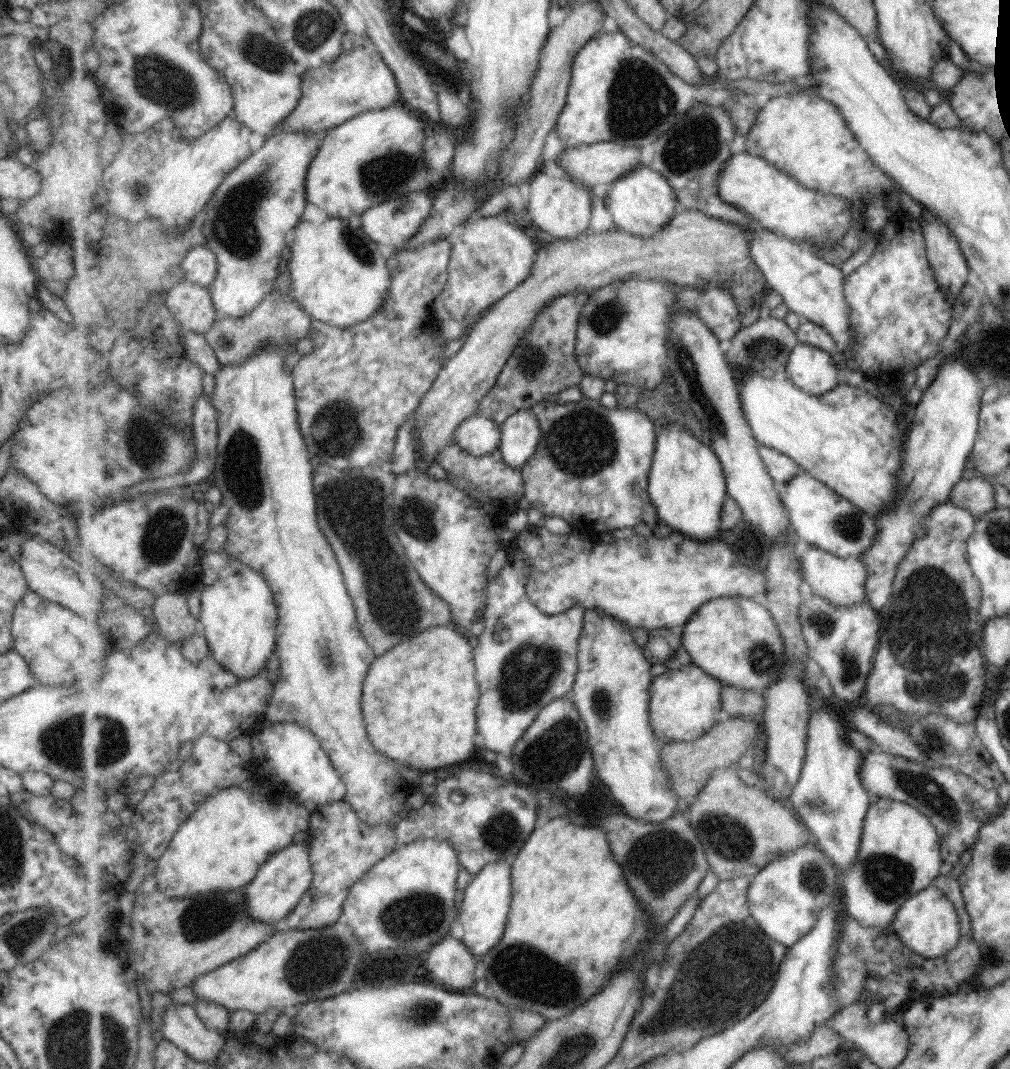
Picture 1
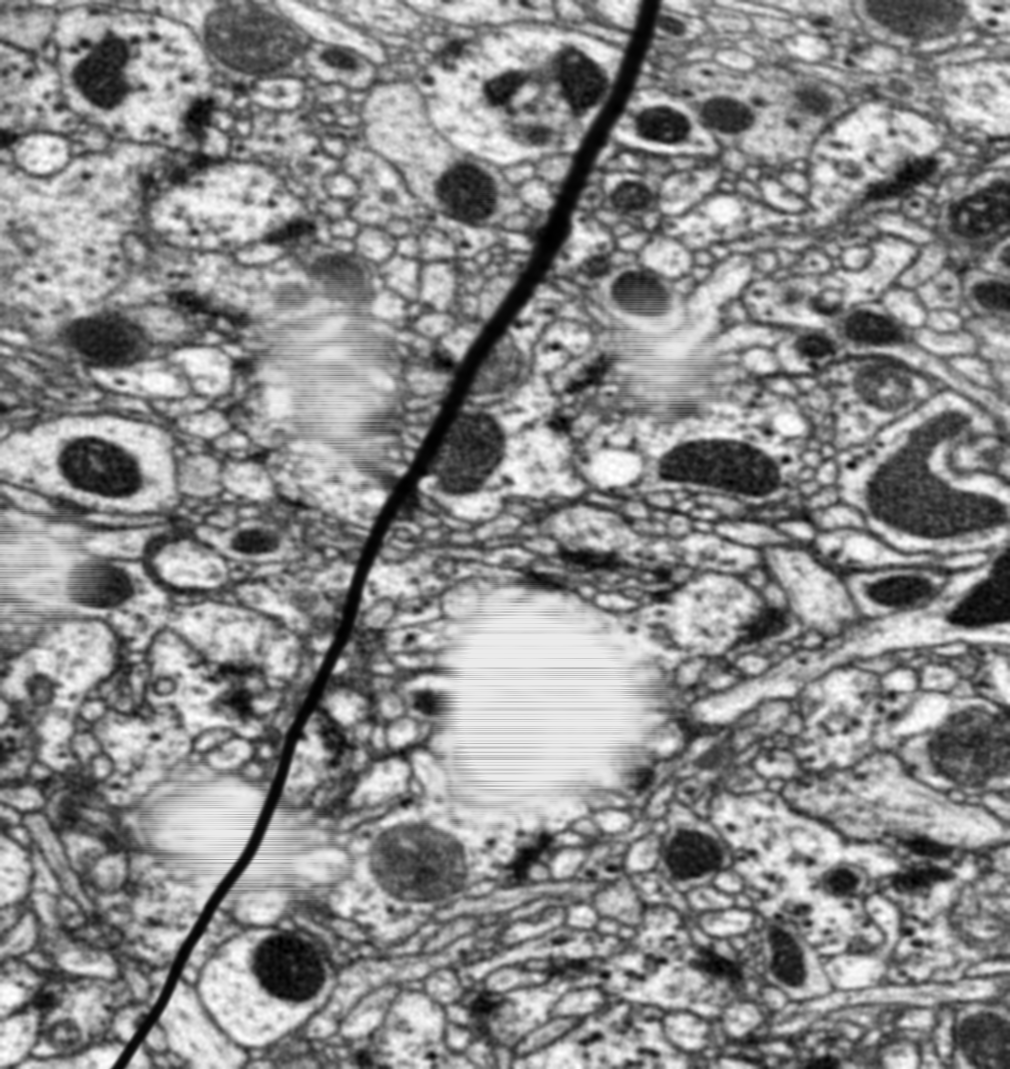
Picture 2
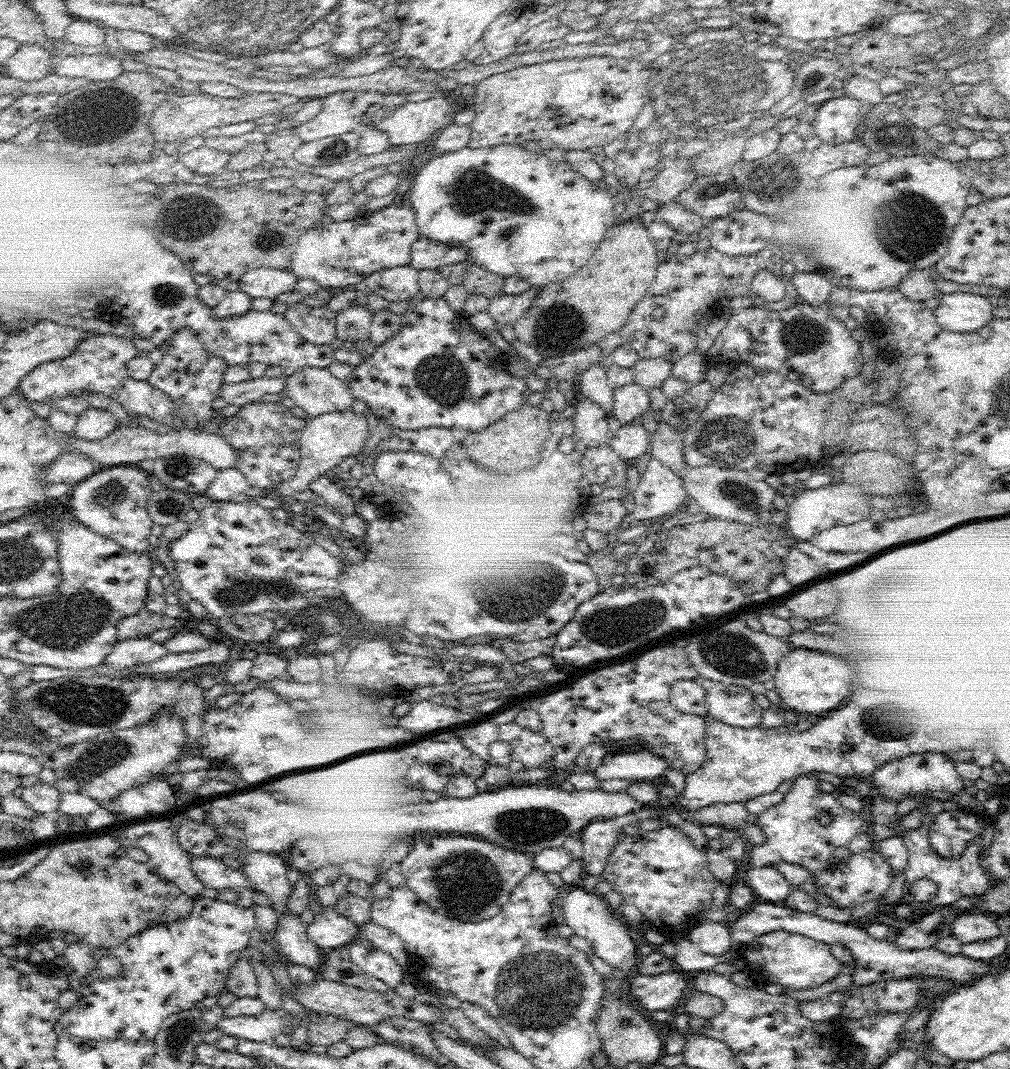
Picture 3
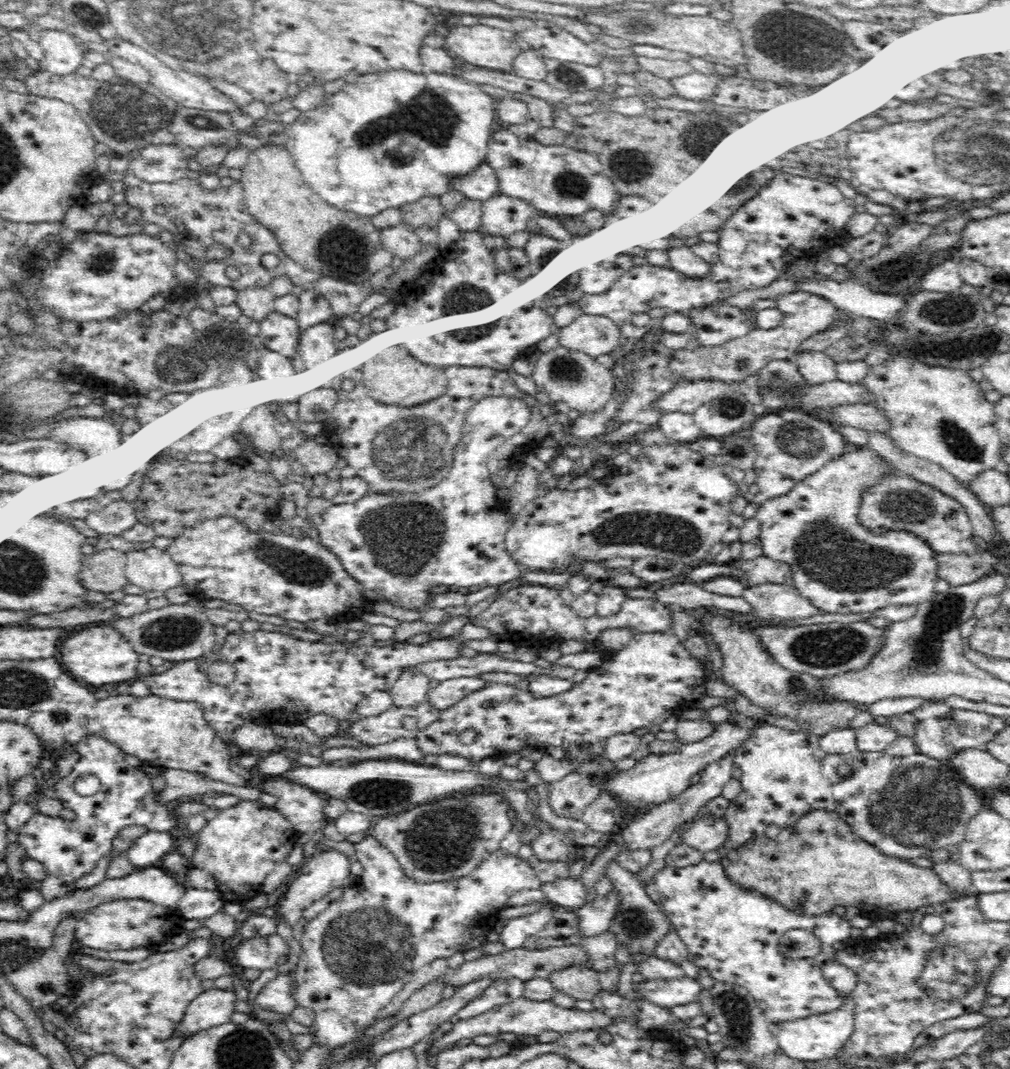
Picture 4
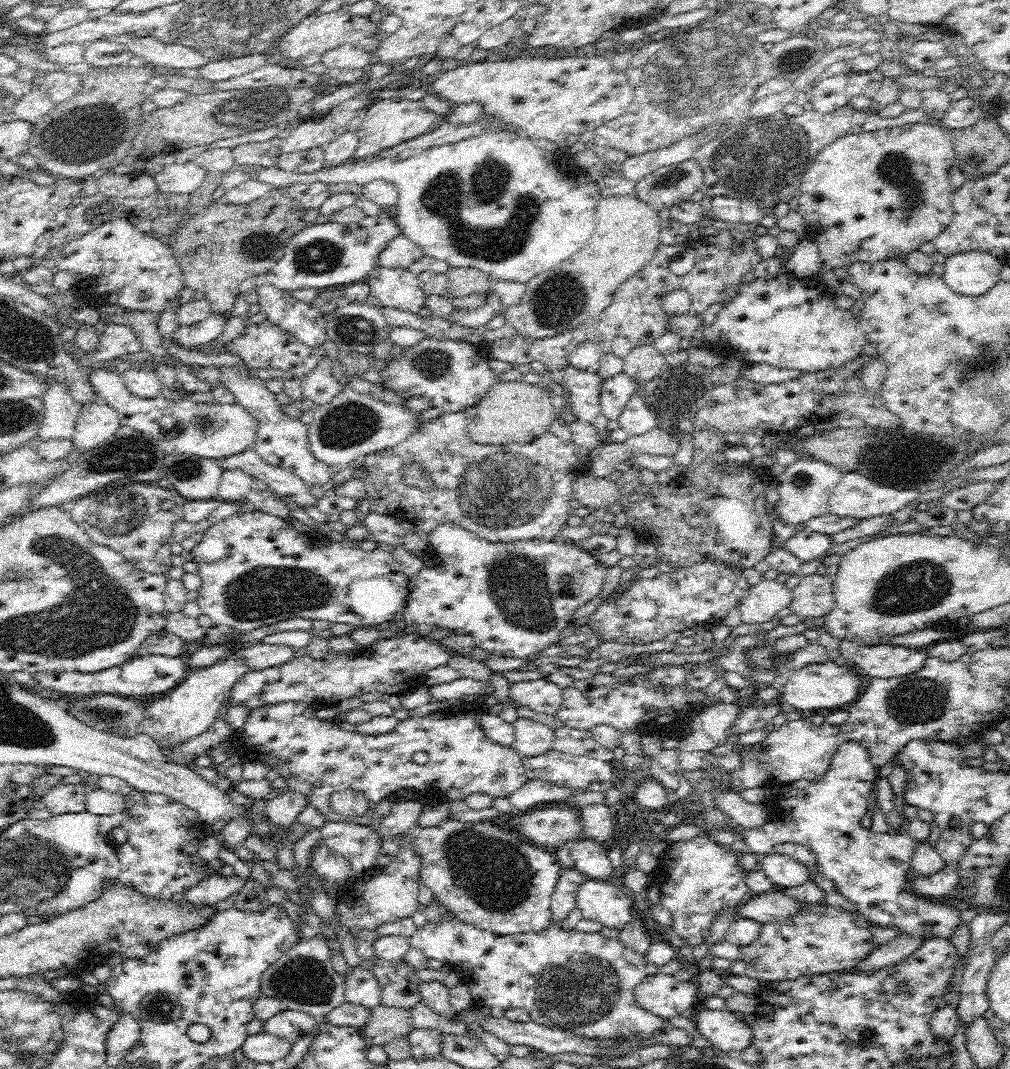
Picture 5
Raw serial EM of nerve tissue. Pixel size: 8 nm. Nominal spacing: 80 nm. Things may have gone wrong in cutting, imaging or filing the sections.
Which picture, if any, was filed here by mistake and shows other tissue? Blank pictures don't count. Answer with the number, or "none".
1

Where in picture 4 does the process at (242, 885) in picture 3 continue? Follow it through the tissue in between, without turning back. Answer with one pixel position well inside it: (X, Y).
(702, 836)

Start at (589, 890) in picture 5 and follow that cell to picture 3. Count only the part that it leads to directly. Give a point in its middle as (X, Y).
(588, 915)

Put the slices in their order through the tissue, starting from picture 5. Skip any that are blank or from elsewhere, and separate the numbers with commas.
5, 2, 4, 3

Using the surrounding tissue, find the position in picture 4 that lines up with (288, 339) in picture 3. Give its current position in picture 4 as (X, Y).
(624, 289)

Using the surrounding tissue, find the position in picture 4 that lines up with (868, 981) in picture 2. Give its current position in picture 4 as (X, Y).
(823, 1047)

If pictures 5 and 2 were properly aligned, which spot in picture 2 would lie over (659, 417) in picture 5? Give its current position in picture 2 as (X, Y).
(360, 301)

